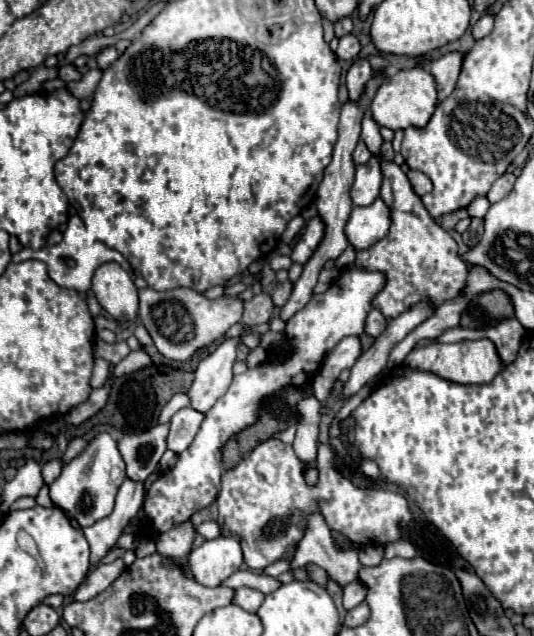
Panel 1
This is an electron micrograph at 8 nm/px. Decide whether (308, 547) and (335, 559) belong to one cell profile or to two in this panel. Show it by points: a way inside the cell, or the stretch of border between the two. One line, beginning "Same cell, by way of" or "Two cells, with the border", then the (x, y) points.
Same cell, by way of (333, 564)

